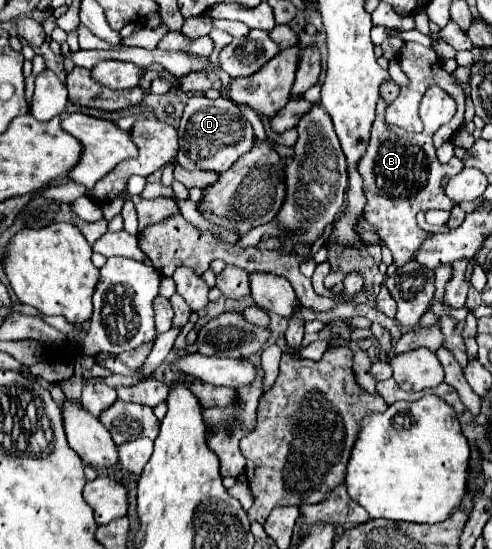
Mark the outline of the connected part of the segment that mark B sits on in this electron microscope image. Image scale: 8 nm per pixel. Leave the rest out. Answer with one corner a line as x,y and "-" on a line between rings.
381,97
377,103
377,119
373,123
371,141
367,153
363,155
363,161
359,163
359,173
363,173
367,185
367,221
379,229
381,239
393,253
395,265
401,267
409,261
415,261
415,255
419,253
423,241
433,235
431,231
423,231
417,225
417,213
429,209
453,209
455,203
445,195
441,179
443,175
459,173
463,169
463,163
457,157
453,157
445,165
439,163
435,147
429,145
429,139
423,141
423,133
421,149
415,151
417,141
411,141
409,135
399,127
391,127
385,123
385,109
387,103

